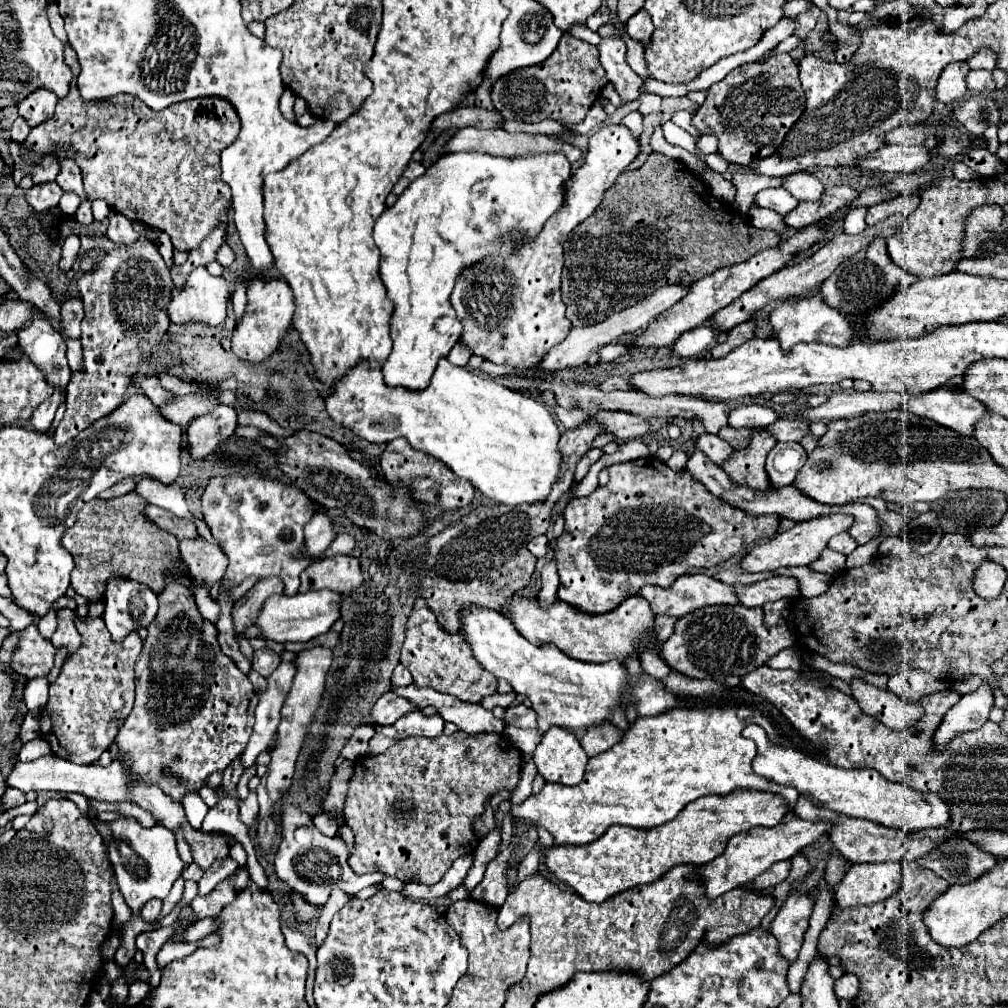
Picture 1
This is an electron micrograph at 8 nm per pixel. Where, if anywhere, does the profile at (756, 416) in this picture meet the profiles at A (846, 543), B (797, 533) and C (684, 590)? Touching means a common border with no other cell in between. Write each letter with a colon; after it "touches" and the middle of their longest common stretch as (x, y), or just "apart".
A: apart
B: apart
C: apart

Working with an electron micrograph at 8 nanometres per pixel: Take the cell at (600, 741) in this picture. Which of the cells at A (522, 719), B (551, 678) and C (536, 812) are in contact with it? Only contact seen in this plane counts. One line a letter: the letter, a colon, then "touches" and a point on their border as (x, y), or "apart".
A: apart
B: touches (588, 731)
C: touches (608, 749)

